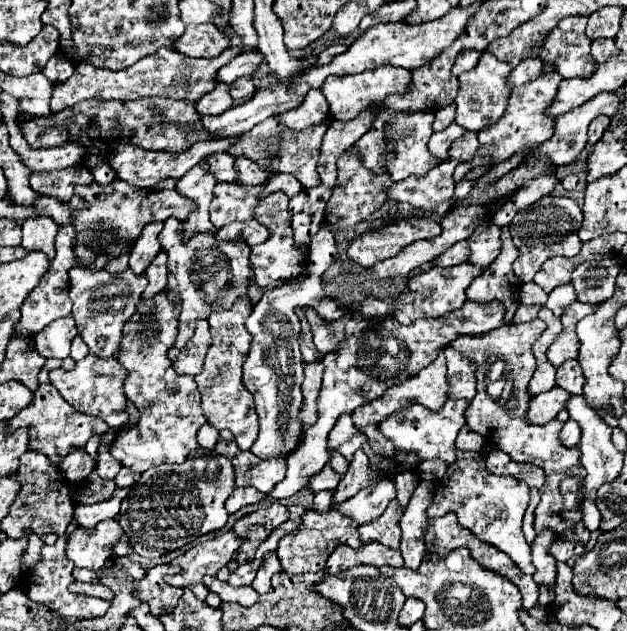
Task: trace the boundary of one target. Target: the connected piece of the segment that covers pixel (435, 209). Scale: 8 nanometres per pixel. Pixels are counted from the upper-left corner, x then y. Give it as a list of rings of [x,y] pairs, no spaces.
[[[446,160],[424,176],[408,176],[400,182],[394,182],[390,188],[386,188],[386,196],[394,202],[404,202],[412,208],[420,208],[432,212],[436,218],[442,218],[452,206],[452,174],[456,164],[458,160]]]

